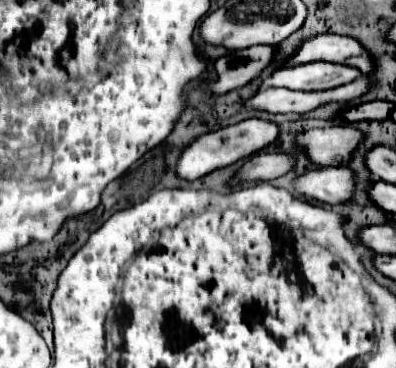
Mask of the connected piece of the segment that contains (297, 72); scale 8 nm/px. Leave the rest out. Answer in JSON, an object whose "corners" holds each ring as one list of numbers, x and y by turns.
{"corners":[[310,62,298,68,282,68,272,72,266,80,262,80,262,88,288,88,300,92,320,92,344,86,356,80,360,72,356,68,346,68,342,64,322,64]]}

